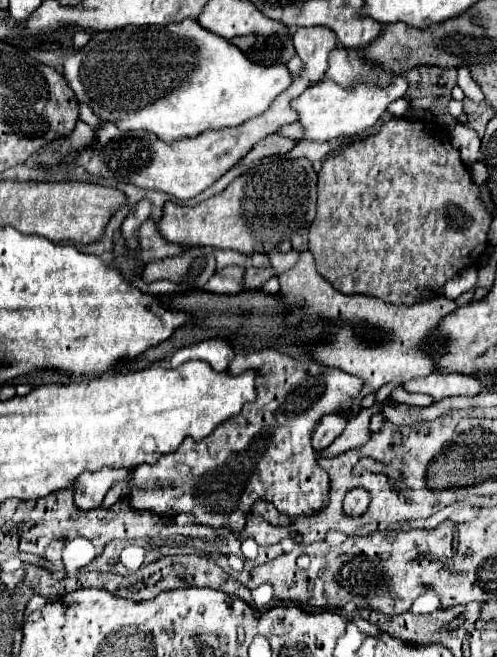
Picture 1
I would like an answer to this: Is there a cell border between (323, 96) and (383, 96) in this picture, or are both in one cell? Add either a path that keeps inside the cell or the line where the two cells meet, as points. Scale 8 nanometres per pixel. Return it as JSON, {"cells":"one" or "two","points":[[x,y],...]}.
{"cells":"one","points":[[327,97],[359,105]]}

